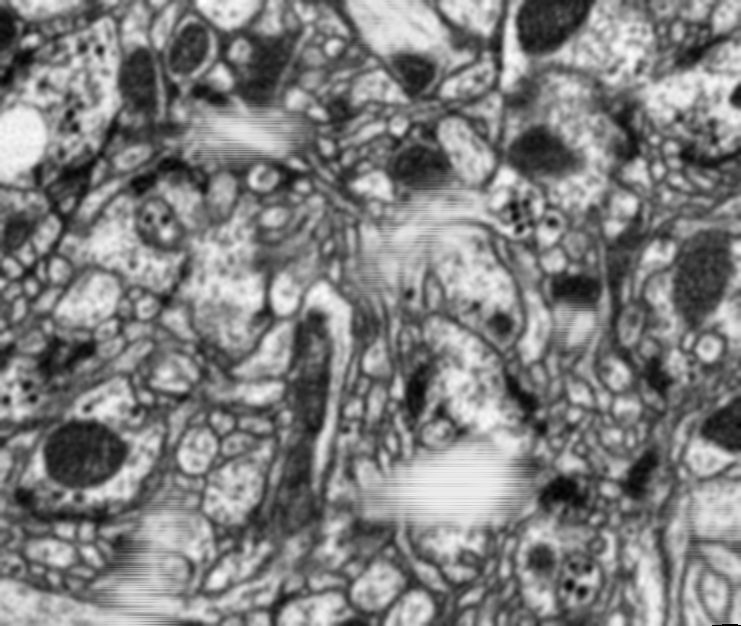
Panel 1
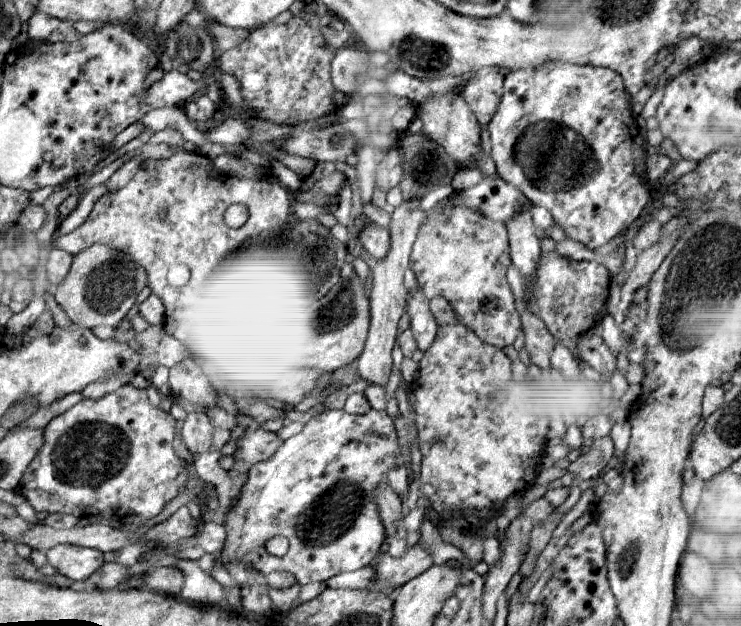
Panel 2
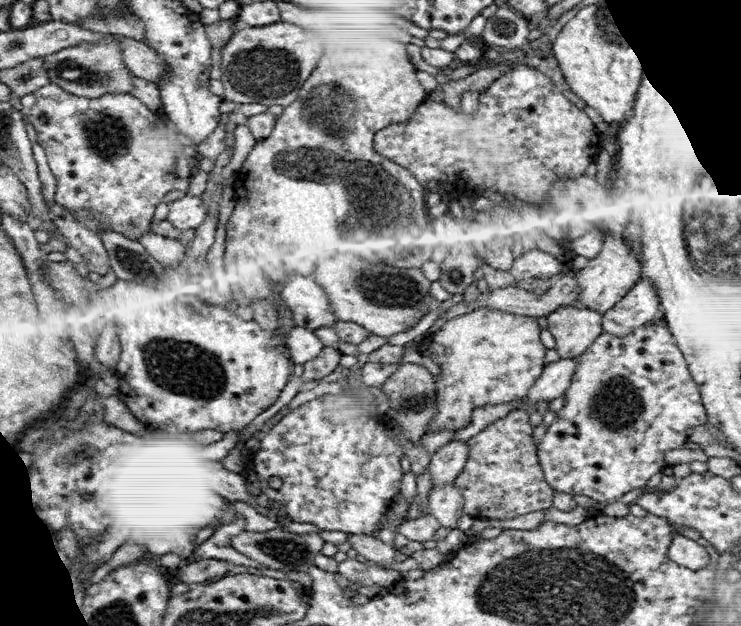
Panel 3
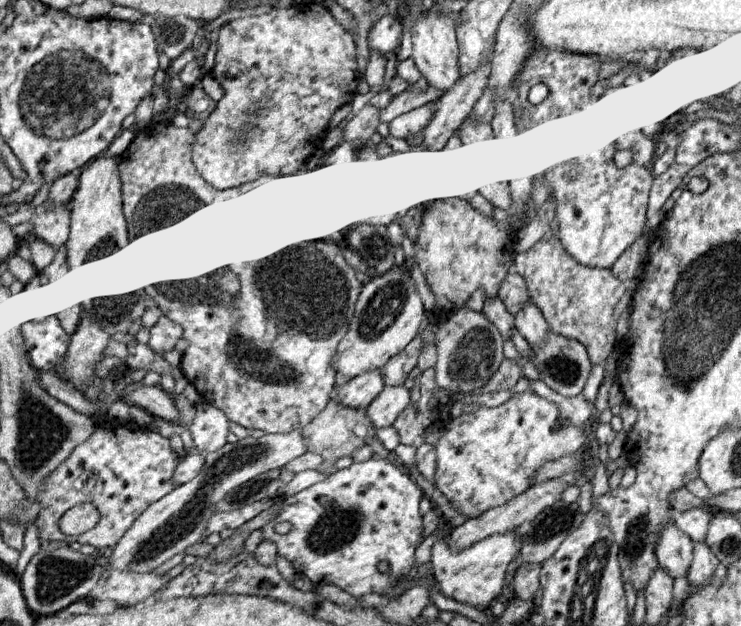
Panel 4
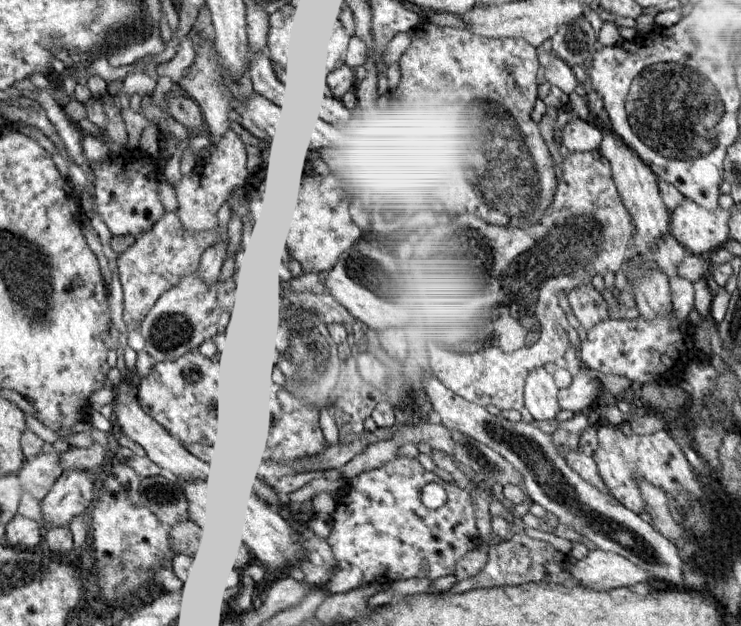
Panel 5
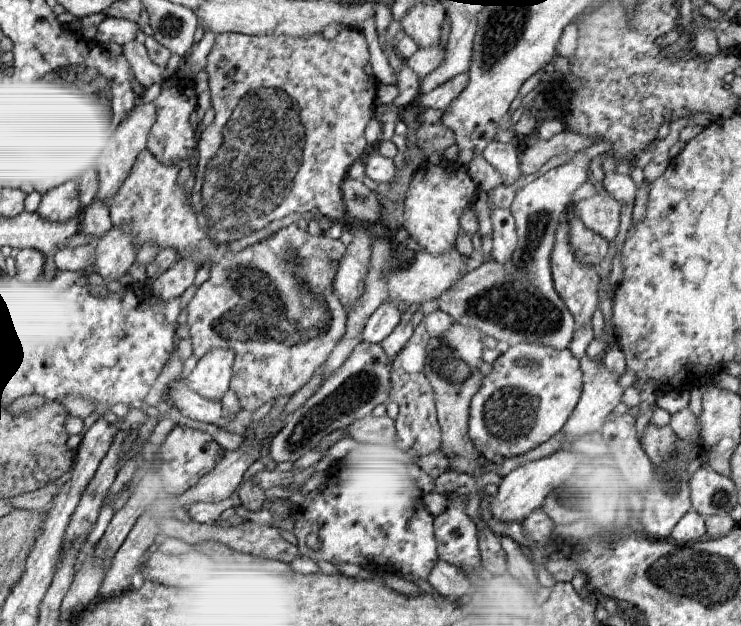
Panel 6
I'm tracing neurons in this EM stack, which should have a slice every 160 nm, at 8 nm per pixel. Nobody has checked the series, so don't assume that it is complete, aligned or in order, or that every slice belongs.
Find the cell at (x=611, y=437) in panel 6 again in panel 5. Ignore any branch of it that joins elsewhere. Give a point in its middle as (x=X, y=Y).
(x=71, y=495)

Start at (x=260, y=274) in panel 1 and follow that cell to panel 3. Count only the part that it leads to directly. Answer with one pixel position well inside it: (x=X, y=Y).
(x=280, y=227)

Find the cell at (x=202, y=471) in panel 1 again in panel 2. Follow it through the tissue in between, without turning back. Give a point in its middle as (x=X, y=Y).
(x=198, y=433)

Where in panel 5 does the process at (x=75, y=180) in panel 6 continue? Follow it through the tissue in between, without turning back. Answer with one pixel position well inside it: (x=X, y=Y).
(x=701, y=231)

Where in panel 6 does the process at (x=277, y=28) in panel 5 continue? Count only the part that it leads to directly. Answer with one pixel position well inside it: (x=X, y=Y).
(x=424, y=22)

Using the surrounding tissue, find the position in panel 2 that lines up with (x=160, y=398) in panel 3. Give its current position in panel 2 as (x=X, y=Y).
(x=343, y=548)

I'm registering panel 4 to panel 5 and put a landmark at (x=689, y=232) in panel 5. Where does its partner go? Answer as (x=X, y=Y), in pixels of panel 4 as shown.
(x=53, y=215)

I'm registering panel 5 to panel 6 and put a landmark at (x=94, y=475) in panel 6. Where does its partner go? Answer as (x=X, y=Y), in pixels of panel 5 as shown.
(x=656, y=477)

